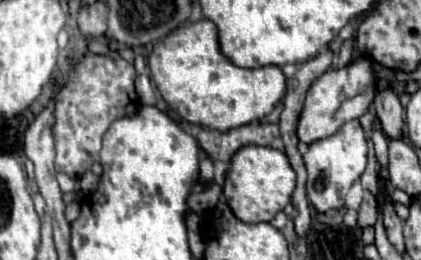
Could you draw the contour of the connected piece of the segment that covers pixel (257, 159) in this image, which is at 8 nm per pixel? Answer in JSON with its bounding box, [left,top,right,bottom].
[223,145,295,223]

